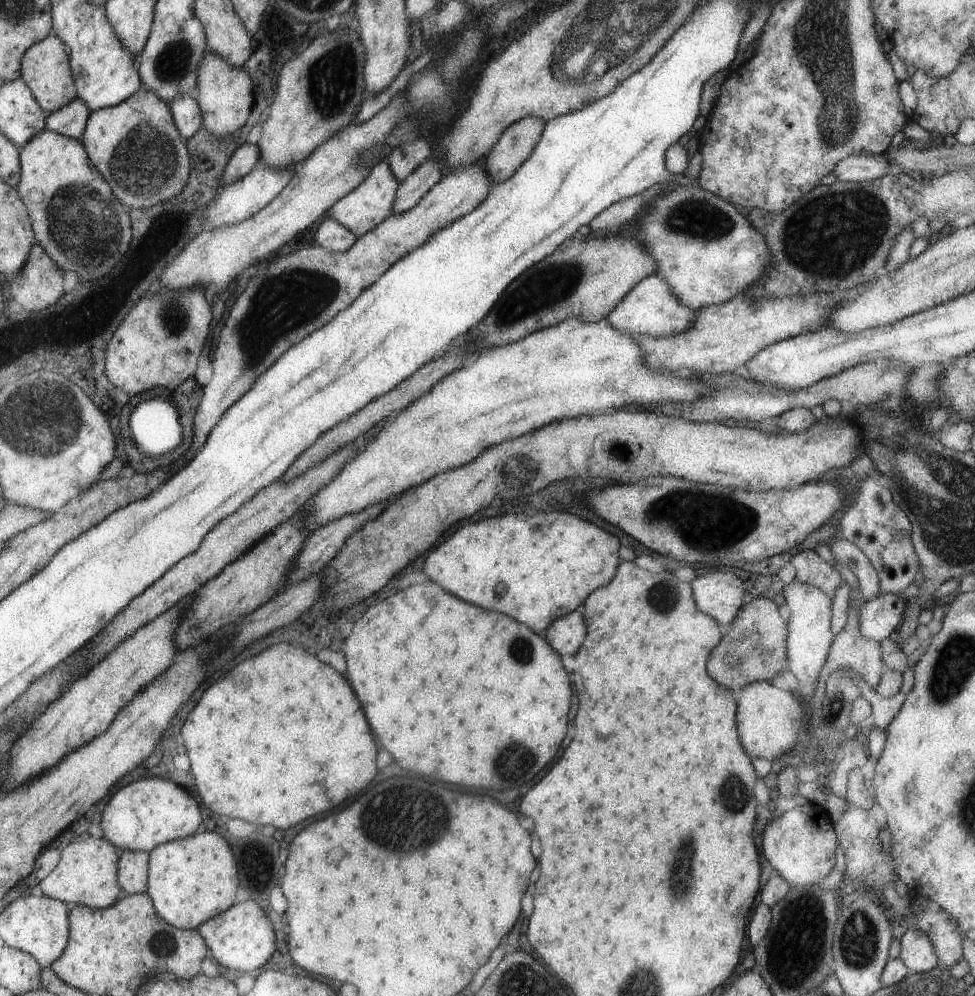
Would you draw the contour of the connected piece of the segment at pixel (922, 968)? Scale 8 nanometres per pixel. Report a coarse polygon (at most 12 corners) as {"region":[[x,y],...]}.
{"region":[[908,929],[899,958],[910,972],[934,970],[939,960],[928,935]]}

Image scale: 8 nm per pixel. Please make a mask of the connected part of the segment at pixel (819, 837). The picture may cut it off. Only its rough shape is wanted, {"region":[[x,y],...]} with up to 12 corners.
{"region":[[808,806],[765,828],[765,857],[792,887],[820,883],[836,862],[834,828]]}

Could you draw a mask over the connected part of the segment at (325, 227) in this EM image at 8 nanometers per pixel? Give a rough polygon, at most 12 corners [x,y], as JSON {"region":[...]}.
{"region":[[326,216],[315,244],[329,252],[350,250],[358,237]]}

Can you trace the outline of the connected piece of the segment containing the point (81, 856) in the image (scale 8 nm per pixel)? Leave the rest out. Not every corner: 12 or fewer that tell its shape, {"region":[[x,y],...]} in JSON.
{"region":[[74,839],[39,883],[47,897],[103,909],[118,902],[118,852]]}

